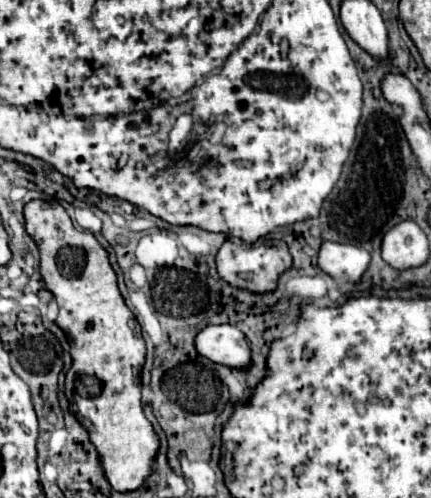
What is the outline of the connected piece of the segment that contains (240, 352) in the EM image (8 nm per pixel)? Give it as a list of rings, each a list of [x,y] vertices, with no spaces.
[[[209,324],[195,336],[195,348],[215,364],[245,368],[251,358],[249,342],[231,324]]]

